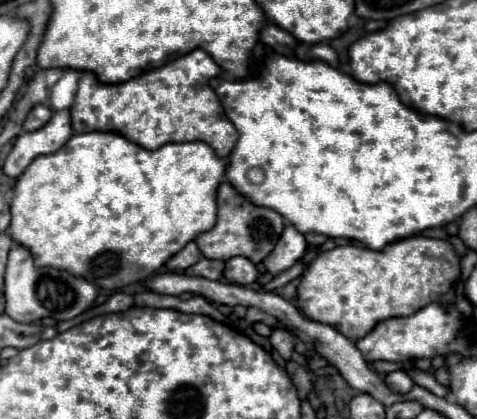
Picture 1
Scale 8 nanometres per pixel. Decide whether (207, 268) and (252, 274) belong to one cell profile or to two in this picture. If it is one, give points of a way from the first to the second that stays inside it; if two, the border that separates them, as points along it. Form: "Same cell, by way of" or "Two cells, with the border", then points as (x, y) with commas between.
Two cells, with the border (223, 280), (225, 262)

